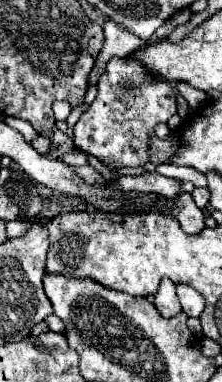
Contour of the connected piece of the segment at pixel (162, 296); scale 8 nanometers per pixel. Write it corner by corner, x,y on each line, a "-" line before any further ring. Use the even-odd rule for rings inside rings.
169,279
161,281
161,287
159,287
157,295
155,295
155,307
157,307
157,311
165,319
171,319
171,317
175,317
175,315
181,313
181,305
179,305
173,281
169,281

